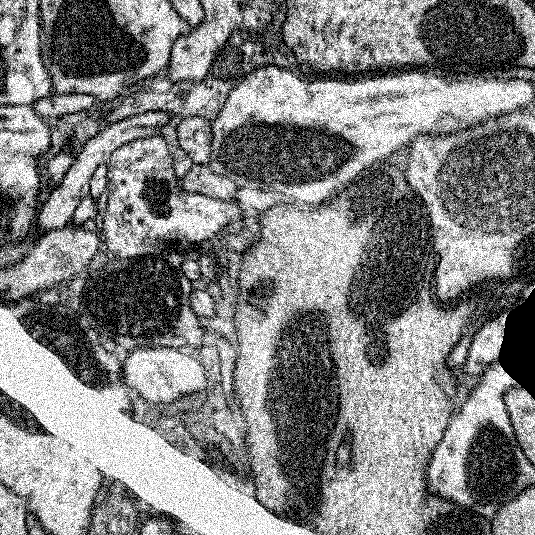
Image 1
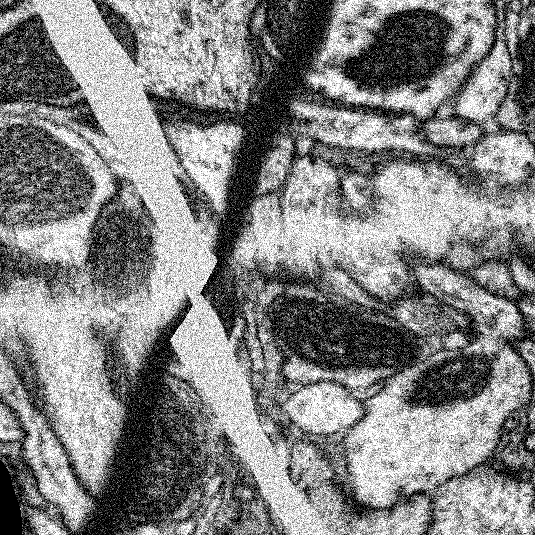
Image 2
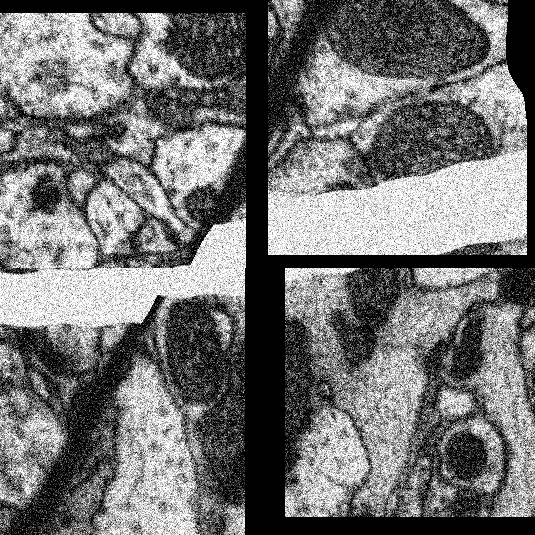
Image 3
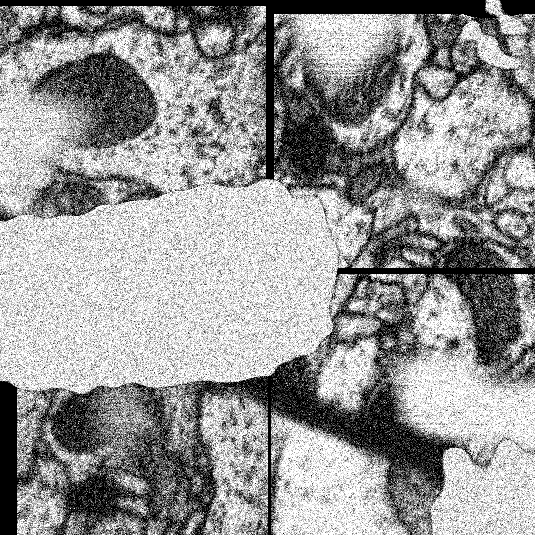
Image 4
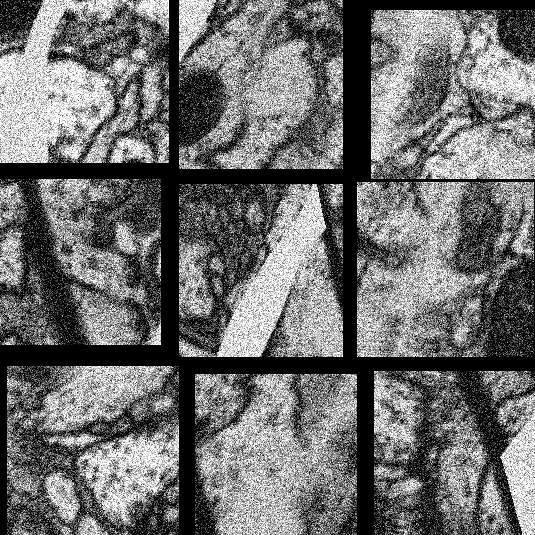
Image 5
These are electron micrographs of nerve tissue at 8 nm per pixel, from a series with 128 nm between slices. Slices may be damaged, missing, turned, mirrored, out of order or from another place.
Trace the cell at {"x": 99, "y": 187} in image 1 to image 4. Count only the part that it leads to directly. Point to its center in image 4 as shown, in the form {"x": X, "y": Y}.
{"x": 412, "y": 256}

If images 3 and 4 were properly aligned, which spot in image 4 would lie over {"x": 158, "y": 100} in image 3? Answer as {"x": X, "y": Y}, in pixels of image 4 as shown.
{"x": 375, "y": 170}

